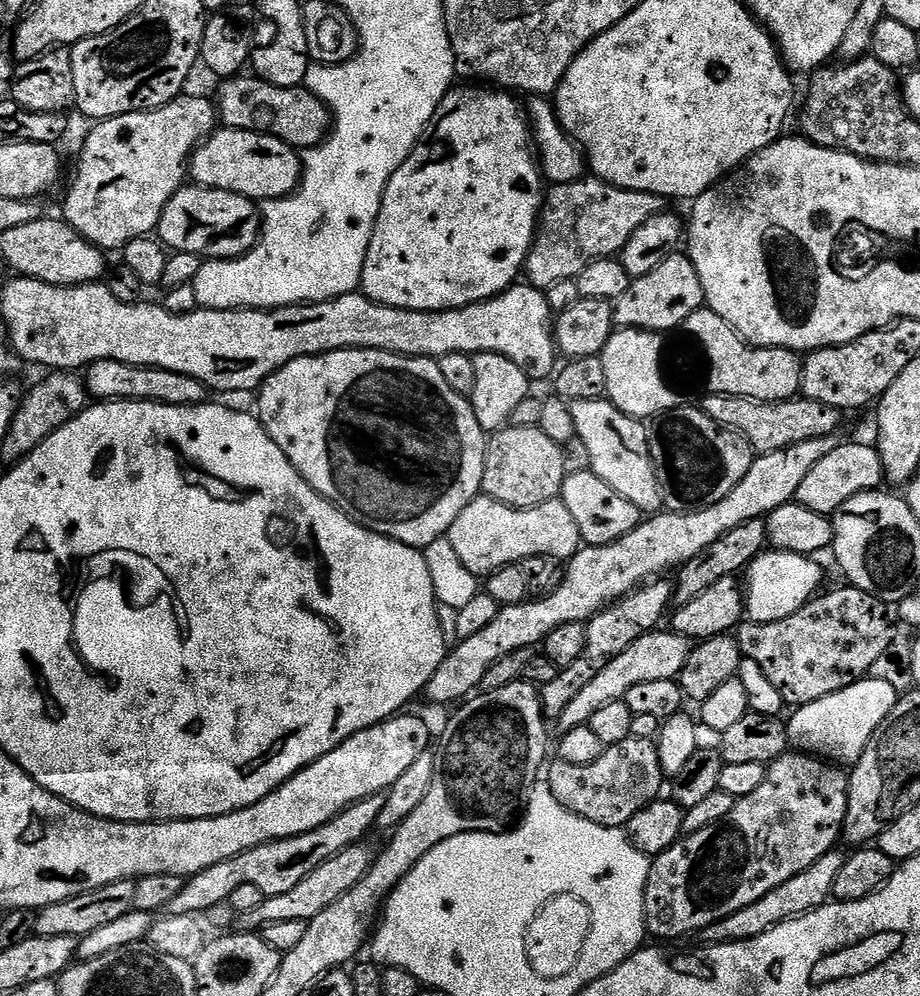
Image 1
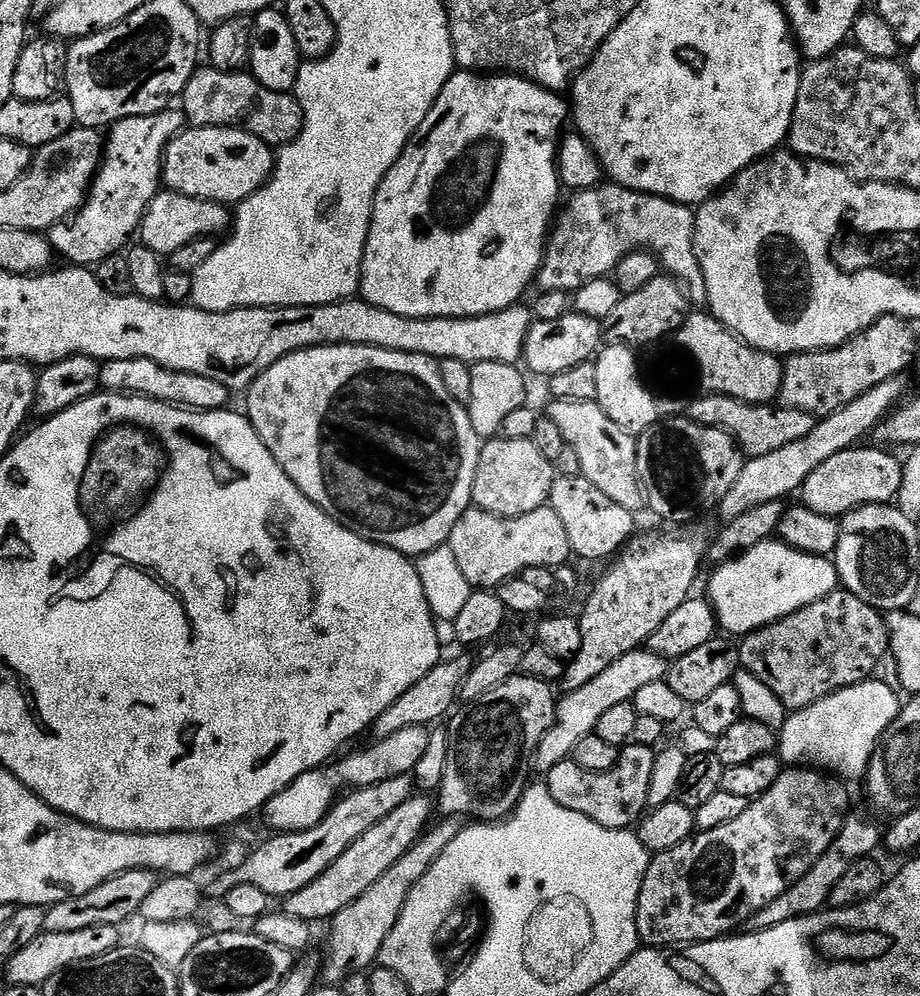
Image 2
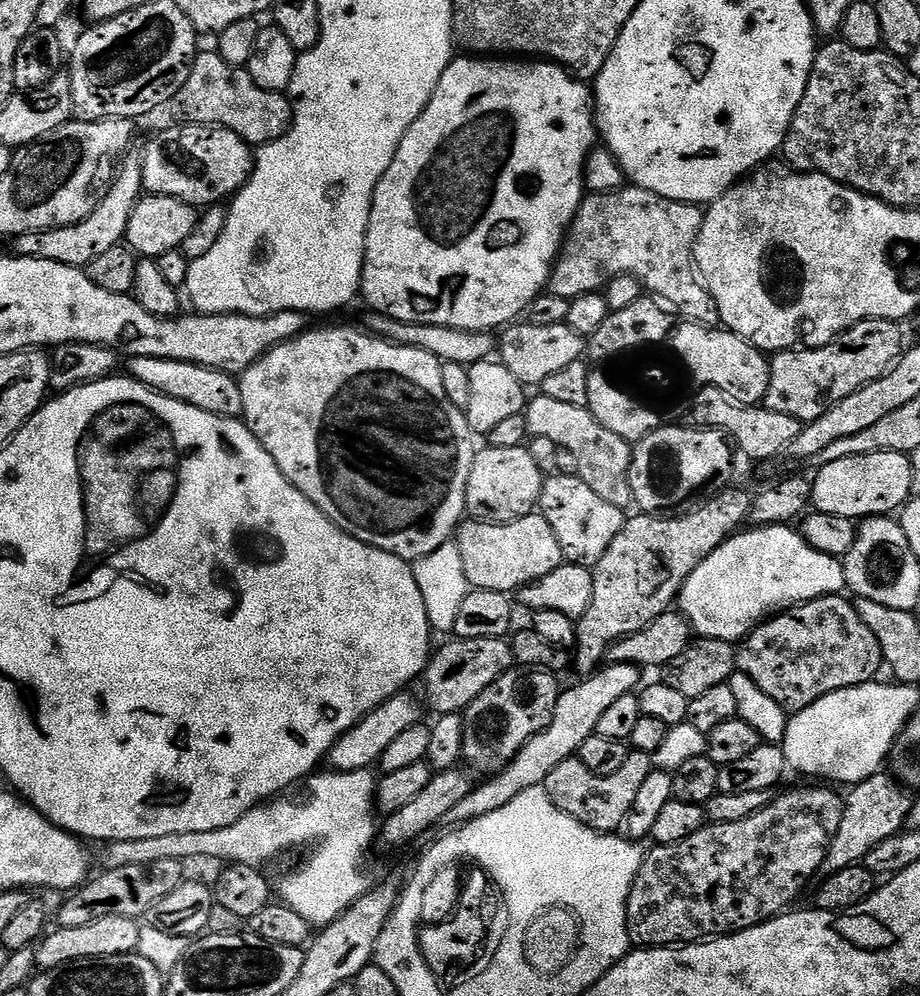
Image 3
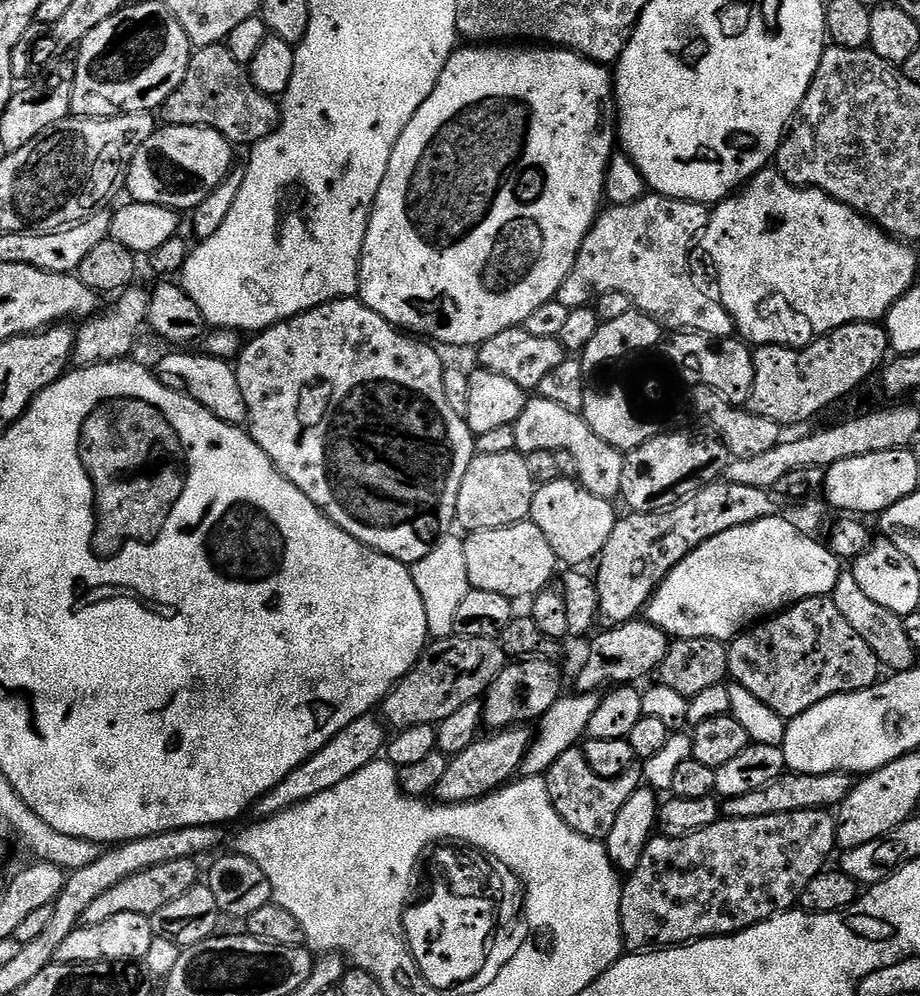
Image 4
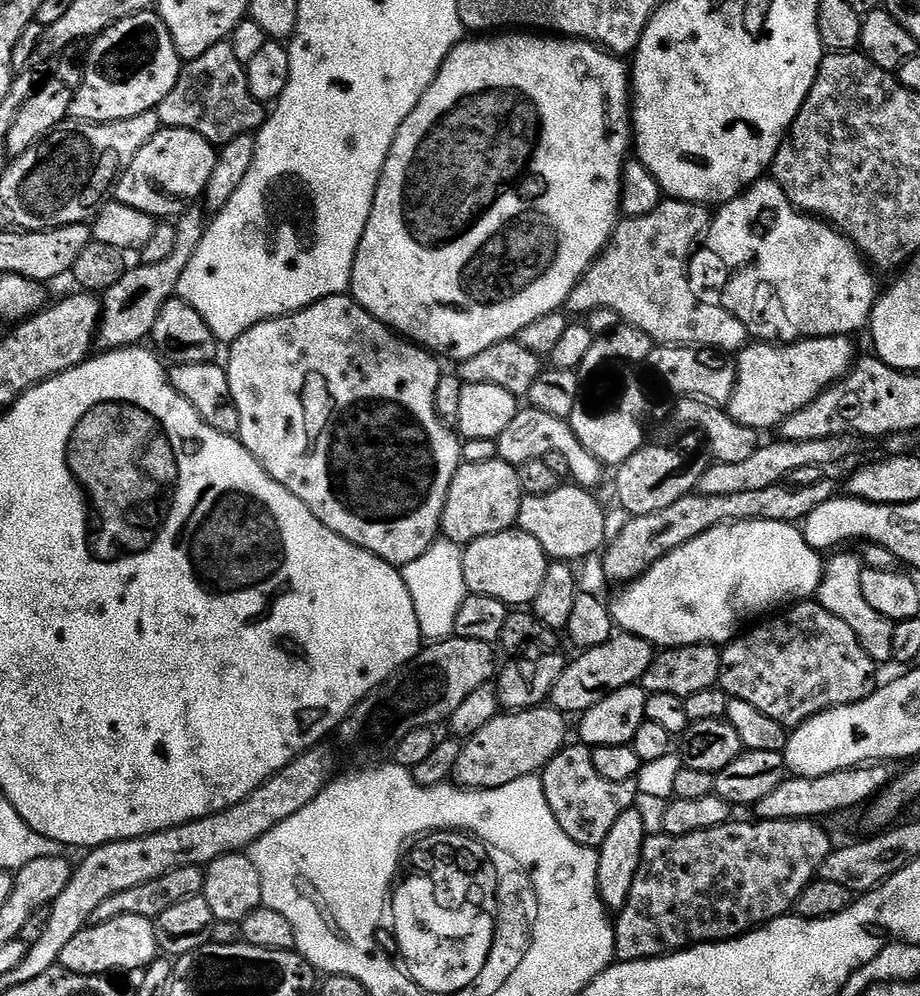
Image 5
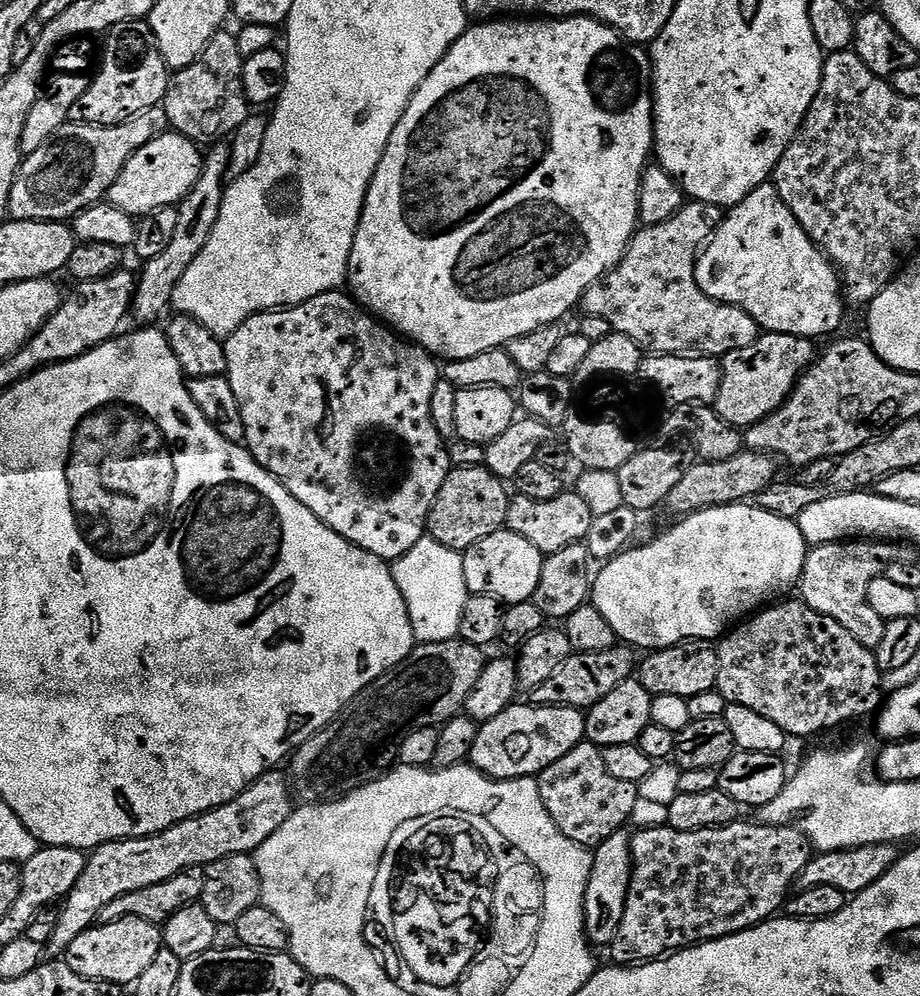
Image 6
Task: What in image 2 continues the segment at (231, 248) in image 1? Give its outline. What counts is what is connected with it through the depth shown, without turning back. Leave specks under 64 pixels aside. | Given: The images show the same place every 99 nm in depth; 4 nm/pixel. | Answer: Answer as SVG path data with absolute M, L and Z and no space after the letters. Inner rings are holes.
M162 190L152 199L146 210L144 220L140 224L138 240L143 247L154 250L162 258L171 258L178 250L182 250L182 246L190 242L223 237L233 223L234 216L227 204L210 202L202 198L190 198L186 194Z

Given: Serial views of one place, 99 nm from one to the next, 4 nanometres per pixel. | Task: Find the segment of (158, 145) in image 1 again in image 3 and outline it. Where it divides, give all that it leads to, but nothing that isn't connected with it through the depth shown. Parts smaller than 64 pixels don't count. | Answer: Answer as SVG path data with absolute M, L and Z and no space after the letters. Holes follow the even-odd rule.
M128 154L123 157L112 185L108 187L108 192L104 196L104 201L85 220L71 224L68 228L51 228L48 232L31 232L25 236L17 236L14 240L15 255L33 256L50 262L62 262L66 266L84 268L90 262L94 262L98 254L106 254L106 250L121 243L128 234L130 214L134 210L136 201L144 192L140 156L132 155Z

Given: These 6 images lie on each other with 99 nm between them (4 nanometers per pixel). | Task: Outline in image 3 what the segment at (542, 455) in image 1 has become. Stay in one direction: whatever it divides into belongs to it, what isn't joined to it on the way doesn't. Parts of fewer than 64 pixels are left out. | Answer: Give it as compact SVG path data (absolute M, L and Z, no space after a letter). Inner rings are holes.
M509 446L503 450L481 447L470 466L465 509L473 517L489 522L507 522L533 515L540 503L540 491L545 479L545 473L534 466L534 458L530 458L527 447Z

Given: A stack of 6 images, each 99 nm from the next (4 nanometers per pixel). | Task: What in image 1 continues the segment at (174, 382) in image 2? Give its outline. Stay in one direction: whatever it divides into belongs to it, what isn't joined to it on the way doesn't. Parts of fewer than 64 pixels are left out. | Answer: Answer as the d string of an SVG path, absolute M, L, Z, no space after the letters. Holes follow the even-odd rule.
M96 360L87 365L86 387L93 401L105 400L153 400L156 404L169 404L187 408L209 399L209 389L189 376L167 372L161 368L139 368L137 364L123 364L117 360Z

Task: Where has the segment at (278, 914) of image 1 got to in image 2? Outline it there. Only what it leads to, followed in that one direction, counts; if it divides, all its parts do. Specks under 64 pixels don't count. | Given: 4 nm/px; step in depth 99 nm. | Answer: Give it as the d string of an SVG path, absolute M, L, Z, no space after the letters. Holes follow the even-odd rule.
M412 795L402 802L402 806L398 806L398 810L394 810L394 814L382 818L378 826L373 826L362 834L362 838L357 838L354 846L350 846L346 854L341 854L327 870L318 874L310 886L302 886L302 890L283 897L282 911L309 922L331 921L332 917L346 910L350 902L358 902L358 898L362 898L362 894L366 894L366 890L370 890L370 886L374 886L374 882L378 882L378 878L382 878L382 874L386 874L386 870L390 870L390 866L394 866L394 862L398 862L398 858L402 858L402 854L406 854L414 842L418 842L420 835L428 831L434 820L432 808L434 812L431 795Z

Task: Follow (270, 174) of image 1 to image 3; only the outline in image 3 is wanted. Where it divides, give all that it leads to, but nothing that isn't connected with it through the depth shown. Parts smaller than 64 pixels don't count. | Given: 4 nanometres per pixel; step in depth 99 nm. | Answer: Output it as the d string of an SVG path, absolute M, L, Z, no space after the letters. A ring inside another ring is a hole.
M181 124L160 132L140 156L144 192L169 196L193 206L211 206L236 195L248 181L254 163L253 149L238 134L225 128Z

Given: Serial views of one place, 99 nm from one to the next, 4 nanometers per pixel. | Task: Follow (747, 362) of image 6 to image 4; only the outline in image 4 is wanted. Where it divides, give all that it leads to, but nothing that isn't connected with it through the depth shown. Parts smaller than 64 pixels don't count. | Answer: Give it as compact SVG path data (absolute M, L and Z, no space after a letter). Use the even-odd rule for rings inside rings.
M880 322L847 324L815 337L805 348L792 347L762 344L752 353L754 390L747 407L781 426L804 424L814 419L843 396L850 395L859 384L866 383L876 371L877 375L890 356L888 329Z

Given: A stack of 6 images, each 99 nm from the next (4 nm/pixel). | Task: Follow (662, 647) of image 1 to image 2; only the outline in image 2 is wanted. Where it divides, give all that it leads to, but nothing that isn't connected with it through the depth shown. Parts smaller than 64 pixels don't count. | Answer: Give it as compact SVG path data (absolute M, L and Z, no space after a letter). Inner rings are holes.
M637 650L630 654L622 654L622 658L618 658L618 662L610 662L610 666L606 666L606 670L602 670L602 674L598 674L598 678L586 682L586 686L581 686L573 692L564 692L559 697L556 706L554 726L550 726L550 730L546 730L536 751L535 771L537 768L540 774L547 774L550 770L554 770L554 766L558 762L569 759L574 746L578 746L578 742L582 742L582 738L595 733L598 718L602 718L602 714L606 714L606 710L618 706L618 702L632 701L634 694L638 694L638 690L645 688L648 683L665 679L668 675L668 665L669 661L659 656L657 652Z

